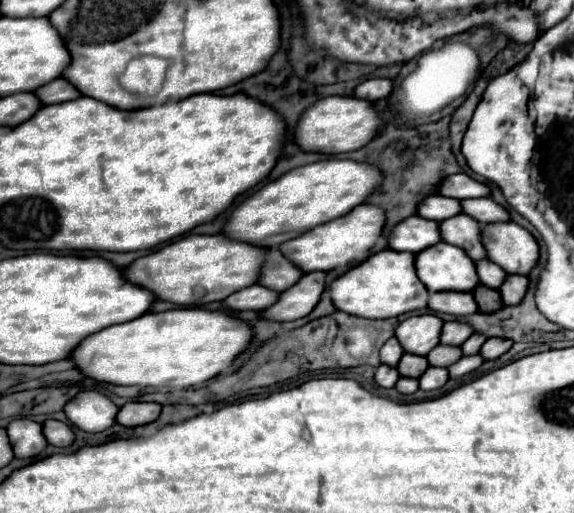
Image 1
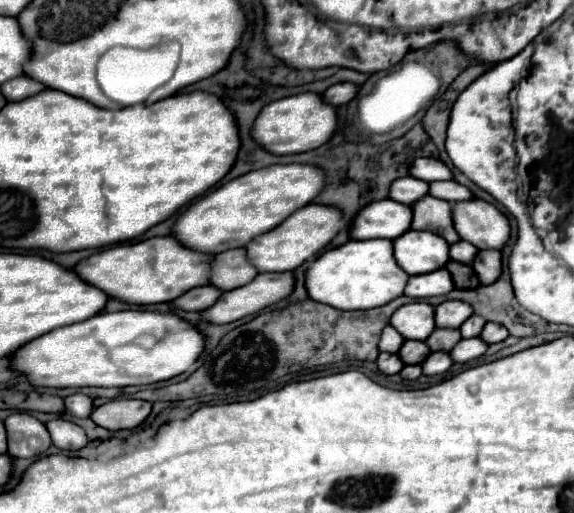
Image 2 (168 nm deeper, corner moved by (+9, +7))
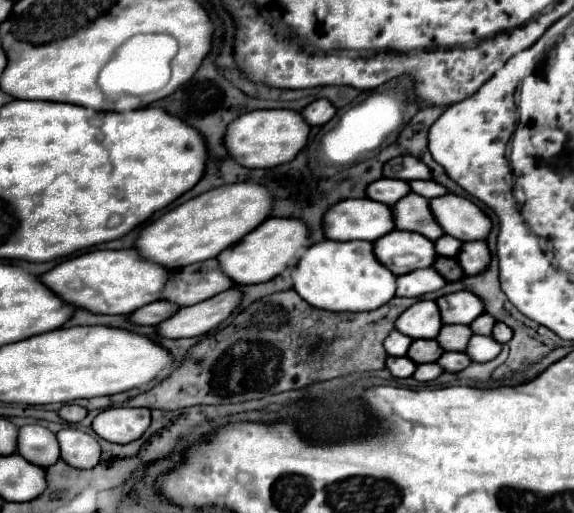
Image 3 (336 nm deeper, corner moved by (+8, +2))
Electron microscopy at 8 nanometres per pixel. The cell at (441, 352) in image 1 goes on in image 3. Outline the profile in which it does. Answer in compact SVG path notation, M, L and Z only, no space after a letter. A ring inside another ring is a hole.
M443 325L437 341L439 345L443 345L445 351L465 351L471 335L473 331L469 325Z

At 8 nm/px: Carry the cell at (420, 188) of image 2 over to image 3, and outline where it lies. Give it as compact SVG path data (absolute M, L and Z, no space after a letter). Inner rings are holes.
M383 177L383 179L369 183L365 189L365 195L373 201L379 201L379 203L385 203L391 207L391 205L395 205L395 201L399 201L399 197L405 197L407 191L411 191L409 183Z

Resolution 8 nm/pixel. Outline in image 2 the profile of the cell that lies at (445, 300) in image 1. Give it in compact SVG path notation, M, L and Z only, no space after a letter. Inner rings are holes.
M438 270L426 276L412 276L408 280L404 294L410 298L432 298L432 296L444 296L452 290L454 290L454 282L450 272Z

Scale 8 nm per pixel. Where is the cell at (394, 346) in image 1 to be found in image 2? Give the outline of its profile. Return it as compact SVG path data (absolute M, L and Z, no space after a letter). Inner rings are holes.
M386 326L382 330L382 336L380 336L380 342L378 342L378 348L380 352L390 352L390 354L396 354L398 348L402 346L404 338L392 328L392 326Z

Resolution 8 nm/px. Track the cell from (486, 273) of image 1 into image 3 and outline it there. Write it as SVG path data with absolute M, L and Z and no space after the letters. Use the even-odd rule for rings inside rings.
M443 235L435 241L435 251L443 257L455 257L455 253L459 253L459 245L461 245L461 241L457 241L455 237Z

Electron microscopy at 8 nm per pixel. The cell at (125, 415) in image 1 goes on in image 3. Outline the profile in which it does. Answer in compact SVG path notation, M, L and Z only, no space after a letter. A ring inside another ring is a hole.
M105 409L93 419L93 431L111 443L131 443L147 431L149 423L149 409Z

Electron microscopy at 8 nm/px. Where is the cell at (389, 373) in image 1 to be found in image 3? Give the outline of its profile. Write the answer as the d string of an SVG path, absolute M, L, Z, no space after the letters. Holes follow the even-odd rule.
M387 357L387 369L391 371L393 377L407 379L415 373L415 363L409 357Z

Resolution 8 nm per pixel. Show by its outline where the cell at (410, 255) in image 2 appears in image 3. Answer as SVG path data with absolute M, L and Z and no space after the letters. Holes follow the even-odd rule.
M393 229L391 233L373 241L373 253L377 261L393 275L431 267L437 257L435 247L427 237L399 229Z

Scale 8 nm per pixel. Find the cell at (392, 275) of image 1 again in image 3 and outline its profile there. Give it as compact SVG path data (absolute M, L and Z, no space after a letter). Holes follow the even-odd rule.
M319 241L313 243L305 249L303 257L299 259L297 267L291 273L293 279L293 289L313 307L317 309L327 309L327 311L371 311L377 309L379 305L387 303L389 299L395 297L395 275L389 269L383 269L379 261L375 261L375 255L371 253L371 243L369 241Z

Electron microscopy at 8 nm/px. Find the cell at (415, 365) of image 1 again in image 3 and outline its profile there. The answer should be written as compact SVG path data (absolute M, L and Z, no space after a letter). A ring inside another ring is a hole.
M417 339L411 343L407 357L411 357L411 361L419 363L433 363L437 361L445 351L439 347L439 343L435 339Z

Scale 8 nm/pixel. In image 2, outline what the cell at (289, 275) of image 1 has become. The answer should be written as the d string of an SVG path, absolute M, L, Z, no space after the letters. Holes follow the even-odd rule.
M234 248L216 254L212 268L212 286L222 290L234 290L244 284L250 284L260 270L248 260L246 248Z

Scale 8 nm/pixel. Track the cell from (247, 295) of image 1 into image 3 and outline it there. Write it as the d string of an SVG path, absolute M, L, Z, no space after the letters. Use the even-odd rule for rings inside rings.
M153 301L149 305L139 307L137 311L129 313L129 323L133 325L157 325L159 321L171 317L179 307L167 301Z

